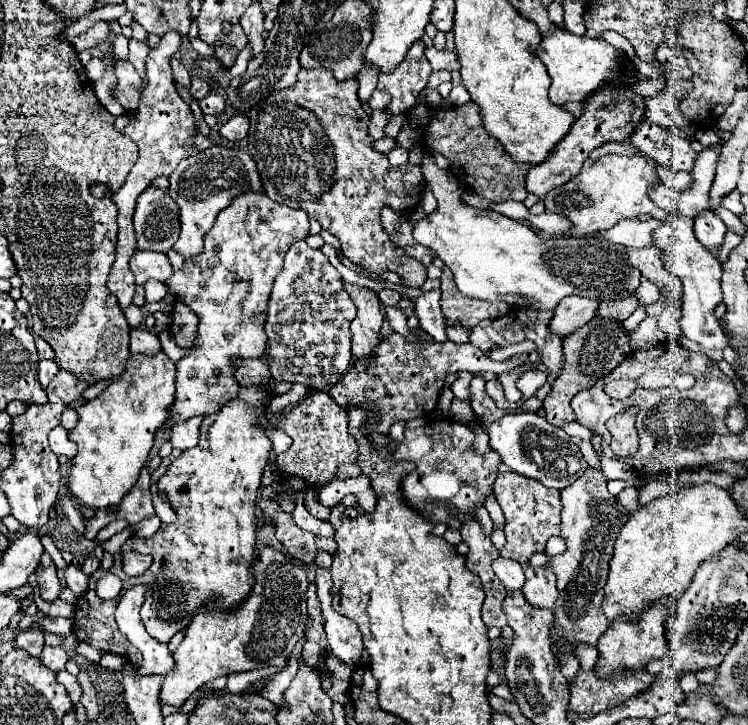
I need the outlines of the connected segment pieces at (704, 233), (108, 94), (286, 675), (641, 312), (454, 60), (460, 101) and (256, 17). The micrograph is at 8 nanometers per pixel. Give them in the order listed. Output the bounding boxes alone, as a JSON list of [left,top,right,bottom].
[[694,211,726,251],[94,55,126,117],[260,657,298,707],[622,307,646,335],[426,47,460,73],[450,85,470,105],[240,3,264,57]]

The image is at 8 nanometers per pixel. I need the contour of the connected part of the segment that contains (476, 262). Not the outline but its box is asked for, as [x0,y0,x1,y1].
[414,157,642,311]

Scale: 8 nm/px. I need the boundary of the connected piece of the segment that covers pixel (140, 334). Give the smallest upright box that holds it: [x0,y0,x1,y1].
[130,327,160,355]

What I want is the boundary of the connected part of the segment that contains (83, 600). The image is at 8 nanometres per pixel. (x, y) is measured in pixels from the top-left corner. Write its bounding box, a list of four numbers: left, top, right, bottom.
[72,581,140,667]

